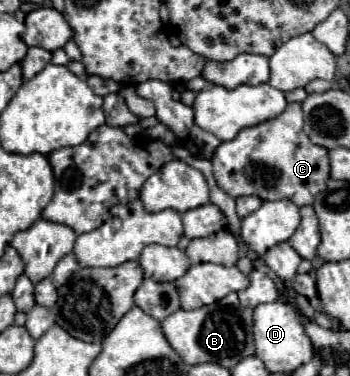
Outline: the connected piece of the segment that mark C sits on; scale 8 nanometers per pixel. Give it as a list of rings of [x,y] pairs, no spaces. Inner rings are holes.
[[[289,103],[279,117],[245,127],[235,139],[223,141],[215,149],[211,163],[217,185],[233,199],[243,195],[255,195],[263,201],[289,199],[297,207],[315,201],[315,193],[327,187],[325,183],[331,171],[329,151],[313,145],[303,131],[303,111],[299,103]]]

